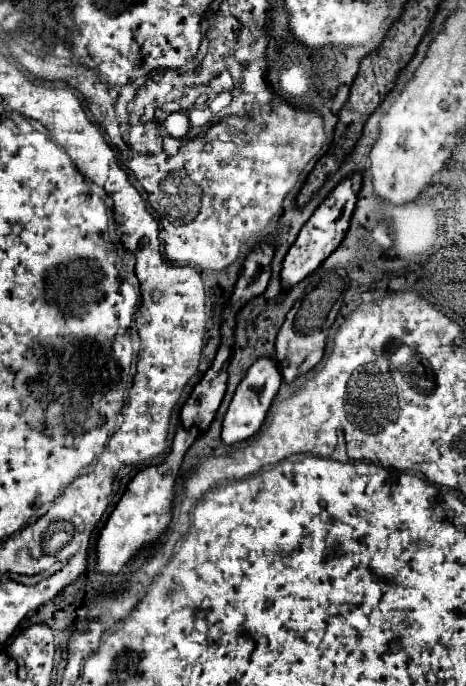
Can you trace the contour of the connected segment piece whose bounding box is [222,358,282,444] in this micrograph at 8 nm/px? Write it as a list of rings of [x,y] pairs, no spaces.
[[[258,358],[250,366],[250,370],[246,372],[246,376],[238,384],[238,388],[234,392],[234,398],[232,398],[230,406],[228,406],[228,412],[224,416],[222,440],[226,444],[234,444],[234,442],[246,440],[246,438],[250,438],[252,434],[256,434],[260,430],[260,426],[264,422],[264,416],[266,416],[266,412],[268,412],[274,396],[278,394],[280,382],[282,382],[282,374],[278,370],[276,358]]]

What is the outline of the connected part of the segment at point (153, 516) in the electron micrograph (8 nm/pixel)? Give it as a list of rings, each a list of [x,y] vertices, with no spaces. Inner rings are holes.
[[[178,426],[176,436],[172,440],[172,448],[166,456],[166,462],[156,464],[156,466],[148,466],[132,478],[122,500],[114,508],[108,524],[104,526],[104,530],[100,534],[100,540],[98,540],[98,570],[100,572],[118,574],[122,570],[122,566],[126,562],[130,562],[130,558],[138,552],[138,548],[154,542],[166,530],[166,526],[172,520],[174,484],[176,484],[176,478],[178,478],[178,472],[182,466],[182,458],[186,454],[186,450],[198,438],[198,432],[200,430],[196,426],[192,426],[192,428]]]

